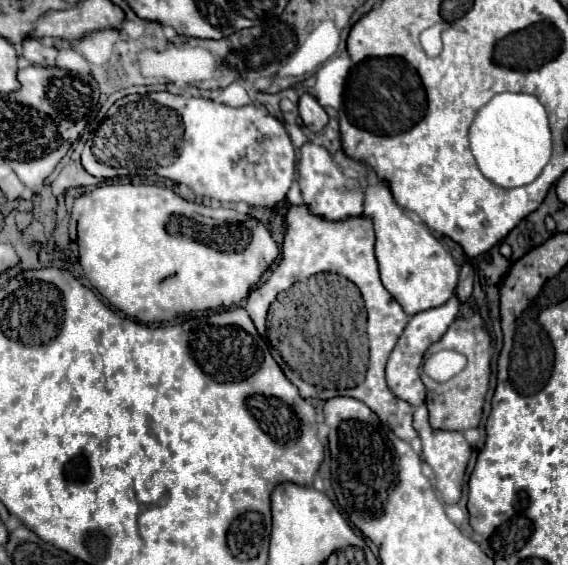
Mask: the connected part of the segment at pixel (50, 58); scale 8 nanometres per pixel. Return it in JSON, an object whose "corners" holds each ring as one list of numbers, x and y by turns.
{"corners":[[25,38,21,42,21,56,27,58,31,64,41,64,41,66,55,66,55,48,47,48,41,40,35,38]]}

